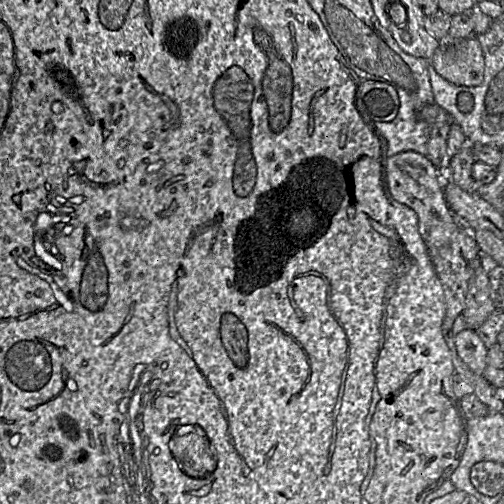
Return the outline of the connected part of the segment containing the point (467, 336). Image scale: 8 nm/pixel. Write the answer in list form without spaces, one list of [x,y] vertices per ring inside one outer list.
[[[465,328],[455,335],[457,353],[469,369],[483,375],[487,366],[487,350],[478,333],[475,330]]]

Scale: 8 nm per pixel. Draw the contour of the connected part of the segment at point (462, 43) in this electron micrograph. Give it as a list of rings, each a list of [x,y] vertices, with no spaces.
[[[475,35],[441,41],[430,59],[436,72],[458,86],[478,86],[484,79],[484,56]]]

